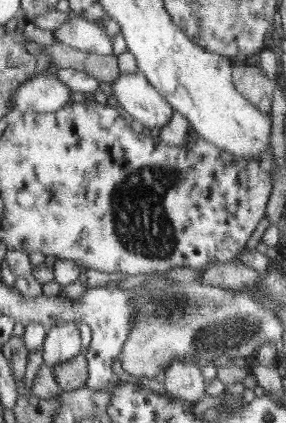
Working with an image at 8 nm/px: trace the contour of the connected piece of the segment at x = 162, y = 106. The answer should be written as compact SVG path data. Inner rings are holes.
M123 73L113 85L114 95L121 106L136 119L138 125L164 128L176 115L173 104L156 85L150 84L146 73Z

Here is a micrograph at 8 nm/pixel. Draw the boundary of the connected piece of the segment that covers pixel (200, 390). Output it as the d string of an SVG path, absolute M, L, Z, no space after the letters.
M176 360L165 371L165 388L169 394L198 405L208 397L202 366L183 360Z

